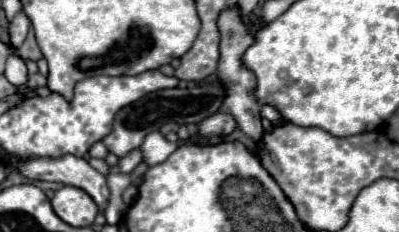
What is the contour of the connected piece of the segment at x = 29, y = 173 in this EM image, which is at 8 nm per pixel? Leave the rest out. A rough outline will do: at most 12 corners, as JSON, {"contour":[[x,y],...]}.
{"contour":[[75,155],[17,163],[33,181],[83,189],[101,213],[109,205],[105,177]]}

